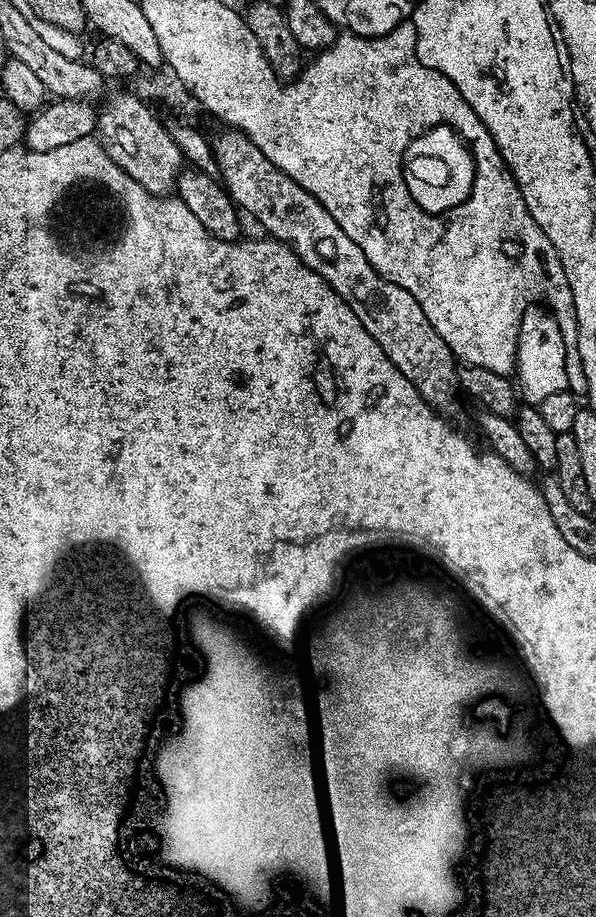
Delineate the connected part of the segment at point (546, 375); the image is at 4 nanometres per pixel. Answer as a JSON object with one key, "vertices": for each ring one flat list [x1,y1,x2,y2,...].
{"vertices":[[539,303,531,304,526,310,526,314,522,314,522,322,518,330,514,376,518,381,519,395,523,399,525,396,528,399,525,401,532,406,539,406,549,394,567,392,570,388,568,362,570,348,565,341,561,321,555,315,552,317,551,314,553,315,547,307,541,306]]}

